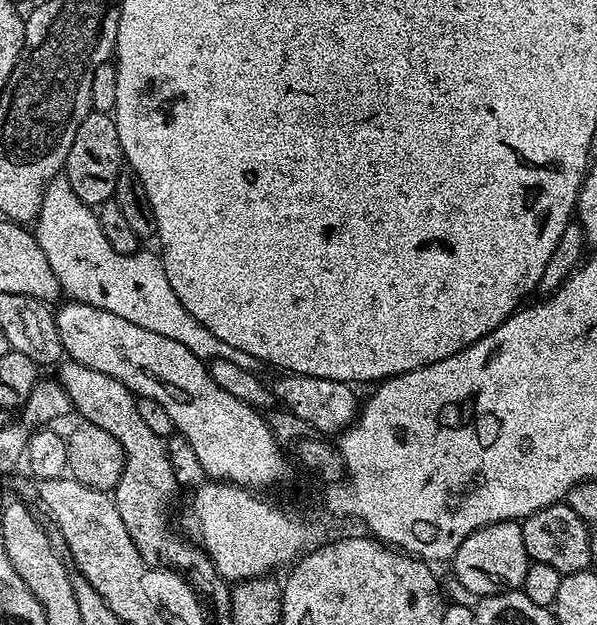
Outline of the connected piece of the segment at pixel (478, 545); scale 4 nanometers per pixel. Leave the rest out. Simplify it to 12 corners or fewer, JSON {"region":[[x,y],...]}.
{"region":[[517,521],[481,526],[452,559],[473,594],[522,587],[530,563]]}

